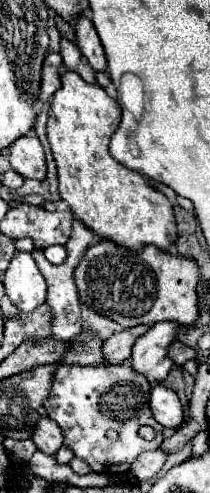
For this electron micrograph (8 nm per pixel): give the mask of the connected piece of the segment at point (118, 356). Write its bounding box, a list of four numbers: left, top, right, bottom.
[103,325,149,365]

